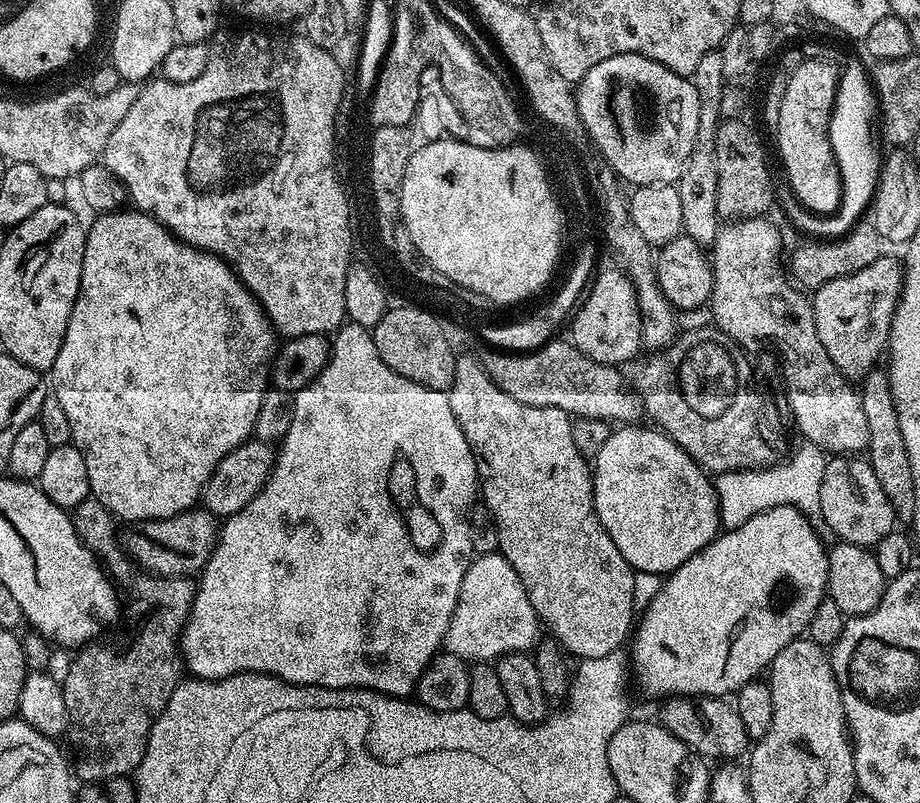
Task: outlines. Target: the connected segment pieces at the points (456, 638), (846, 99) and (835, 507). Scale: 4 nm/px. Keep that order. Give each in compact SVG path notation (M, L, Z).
M499 551L477 555L460 583L460 598L443 647L469 662L495 662L511 652L531 653L541 643L542 621L514 566Z
M852 62L847 67L844 66L843 70L840 74L840 80L839 80L839 86L836 88L836 96L835 96L835 106L832 108L832 118L831 118L831 126L829 128L829 132L831 134L831 146L834 150L835 158L836 158L836 165L839 168L839 174L840 174L840 185L841 185L841 193L840 193L840 204L836 208L836 211L825 215L823 217L824 220L820 224L820 232L822 235L821 237L824 238L836 238L839 237L841 234L849 231L859 221L863 216L861 216L862 212L864 213L869 209L869 206L872 203L873 194L876 192L877 188L877 182L880 179L880 166L882 163L882 152L879 152L878 146L874 140L874 130L876 131L876 119L878 116L878 101L875 95L875 89L874 85L871 81L871 77L869 74L869 71L867 70L867 67L864 68L860 63L858 62Z
M838 454L825 463L819 508L821 521L824 520L843 543L872 548L896 526L895 512L879 485L878 476L867 459L860 456Z

